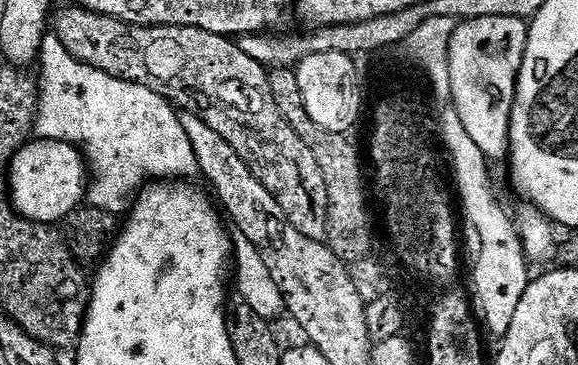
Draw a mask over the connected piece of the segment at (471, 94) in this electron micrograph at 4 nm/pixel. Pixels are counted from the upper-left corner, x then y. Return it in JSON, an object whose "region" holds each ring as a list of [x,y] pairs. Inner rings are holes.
{"region":[[[478,17],[457,22],[450,37],[448,61],[450,69],[450,102],[456,107],[462,126],[474,144],[484,154],[485,160],[500,159],[509,154],[508,134],[512,128],[512,106],[516,103],[516,82],[522,69],[524,50],[528,40],[529,24],[518,17]]]}

